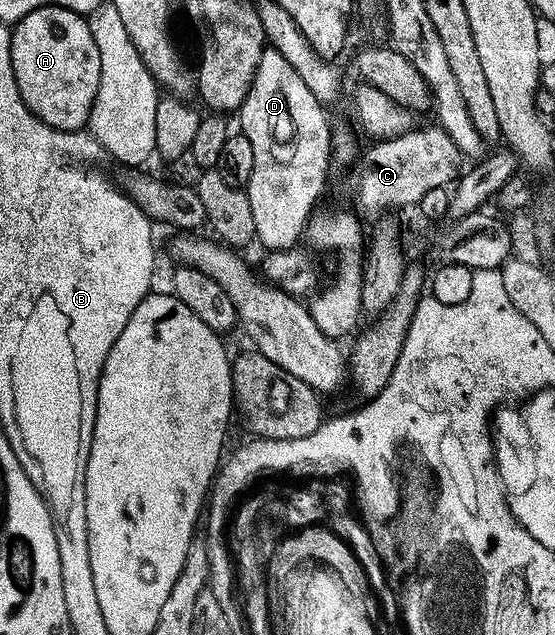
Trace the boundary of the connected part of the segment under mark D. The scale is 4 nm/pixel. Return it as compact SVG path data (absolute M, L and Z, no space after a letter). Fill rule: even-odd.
M269 47L263 48L256 75L250 84L248 95L242 108L237 110L236 117L242 120L240 132L252 143L252 175L245 185L248 203L252 203L252 223L257 244L263 245L263 250L290 249L299 244L305 234L306 226L315 212L314 204L322 193L326 172L332 166L332 150L330 134L332 124L326 118L327 110L308 91L304 79L292 71L288 59L280 55L280 51Z

